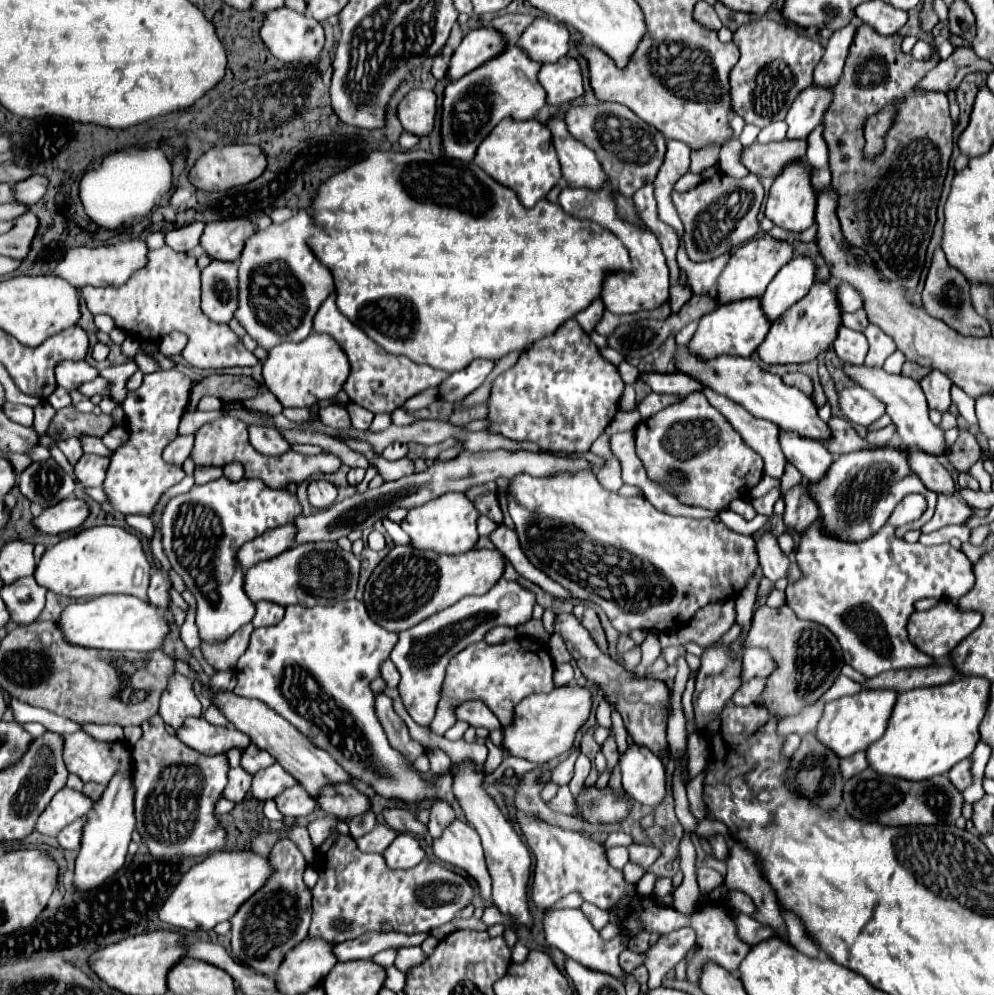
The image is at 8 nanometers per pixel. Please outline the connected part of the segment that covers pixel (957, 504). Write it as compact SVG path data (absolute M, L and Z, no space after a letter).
M939 493L937 495L939 501L937 501L937 509L935 509L935 515L929 523L925 523L921 527L921 533L933 533L945 525L961 525L965 523L973 513L971 513L971 507L959 497L959 495L943 495Z

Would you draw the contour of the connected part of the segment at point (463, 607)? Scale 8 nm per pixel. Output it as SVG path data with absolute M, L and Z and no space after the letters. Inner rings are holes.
M501 579L487 595L481 597L463 597L455 605L431 615L419 625L401 631L395 649L391 651L391 661L401 673L399 695L407 713L415 723L429 727L435 715L435 707L439 703L439 685L443 683L445 667L449 659L463 651L471 643L479 643L487 631L493 627L519 627L533 619L535 593L517 581L509 581L509 599L507 599L507 579ZM431 695L431 697L429 697Z

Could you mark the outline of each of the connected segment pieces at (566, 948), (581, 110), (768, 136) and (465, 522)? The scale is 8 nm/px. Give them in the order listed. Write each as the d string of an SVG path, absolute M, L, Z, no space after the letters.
M549 909L543 915L543 927L545 927L547 943L551 947L561 949L569 959L575 959L585 967L595 967L595 971L607 971L609 975L619 975L619 979L623 979L623 969L619 967L617 961L619 961L619 953L629 943L627 935L619 935L611 941L603 941L581 909Z
M603 101L597 105L577 105L565 113L565 123L571 135L595 151L603 171L609 179L615 179L619 191L623 191L625 197L631 197L639 187L655 181L665 157L665 137L653 125L631 113L631 109L619 103Z
M775 121L771 125L767 125L765 129L761 129L759 133L759 143L771 143L771 141L783 141L787 133L787 123L785 121Z
M447 493L441 495L423 507L411 507L407 517L401 521L401 529L409 535L411 545L415 549L431 549L435 553L445 553L445 555L457 555L471 551L477 541L477 511L471 507L469 499L465 499L463 493Z

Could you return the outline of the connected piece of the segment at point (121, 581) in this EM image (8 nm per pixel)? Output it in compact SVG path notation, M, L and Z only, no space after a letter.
M91 527L59 541L47 549L33 573L37 585L65 597L73 599L91 599L107 593L125 593L135 595L147 601L147 583L149 583L151 563L143 551L141 541L121 527Z

